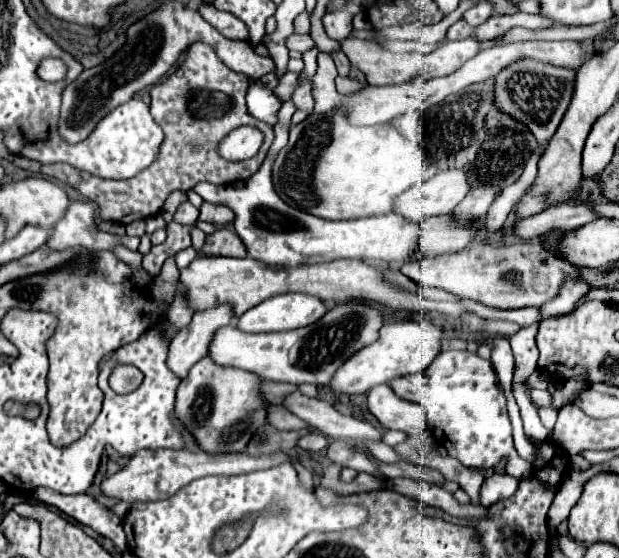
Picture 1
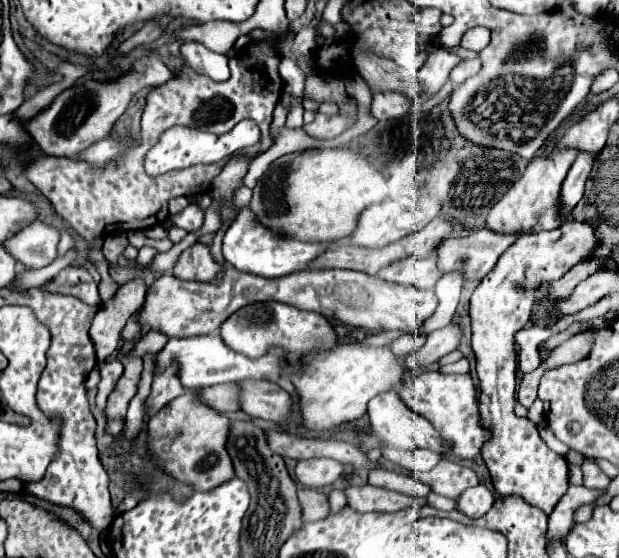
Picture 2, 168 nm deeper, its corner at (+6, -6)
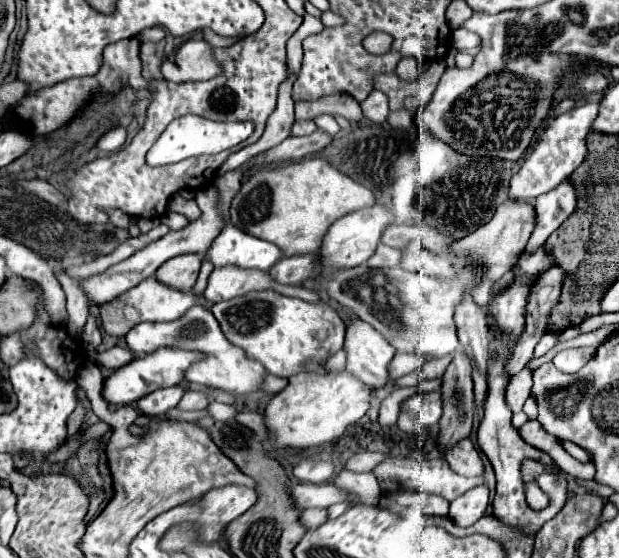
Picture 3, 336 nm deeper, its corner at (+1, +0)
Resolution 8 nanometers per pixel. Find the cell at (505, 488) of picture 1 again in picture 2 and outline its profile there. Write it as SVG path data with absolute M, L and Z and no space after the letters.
M477 485L461 493L461 497L457 497L455 509L471 519L479 519L489 507L493 507L493 501L495 501L493 493L485 485Z

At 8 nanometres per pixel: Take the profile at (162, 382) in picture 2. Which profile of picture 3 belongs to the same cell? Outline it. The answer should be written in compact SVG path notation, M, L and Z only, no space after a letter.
M180 385L156 389L154 393L142 397L138 401L138 409L144 415L164 415L168 409L174 409L178 405L182 395L184 395L184 389Z

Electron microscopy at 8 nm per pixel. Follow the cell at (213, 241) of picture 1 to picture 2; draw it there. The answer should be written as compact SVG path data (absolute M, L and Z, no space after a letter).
M195 243L193 247L185 249L177 263L173 265L173 277L183 281L211 281L215 273L219 271L219 265L213 261L211 251L207 245Z

